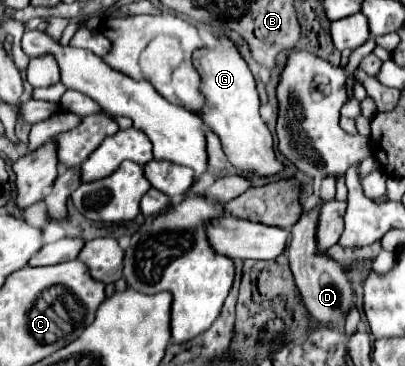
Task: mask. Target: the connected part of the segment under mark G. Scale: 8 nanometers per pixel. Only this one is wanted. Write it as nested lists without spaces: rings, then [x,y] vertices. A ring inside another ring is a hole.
[[[221,35],[217,37],[217,45],[195,49],[193,67],[201,77],[199,91],[205,99],[203,107],[199,109],[199,117],[221,139],[229,163],[249,175],[277,175],[283,165],[275,157],[271,131],[259,117],[259,95],[255,89],[255,79],[237,45]]]

